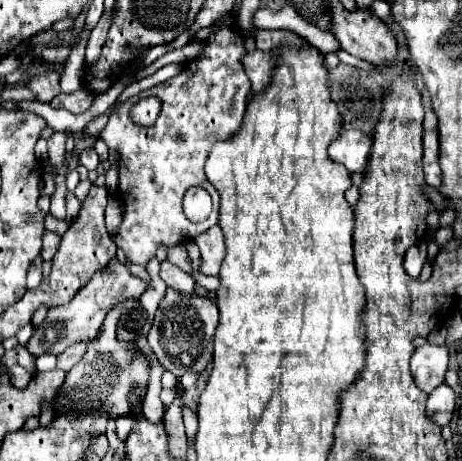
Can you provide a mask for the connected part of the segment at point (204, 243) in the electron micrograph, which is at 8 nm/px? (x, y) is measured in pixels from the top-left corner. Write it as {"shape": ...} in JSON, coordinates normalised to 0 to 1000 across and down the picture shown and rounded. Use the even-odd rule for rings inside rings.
{"shape":[[[465,488],[452,501],[426,510],[418,523],[435,540],[431,588],[439,597],[474,597],[478,562],[487,557],[487,527],[483,527],[483,501],[478,501],[478,492]]]}

